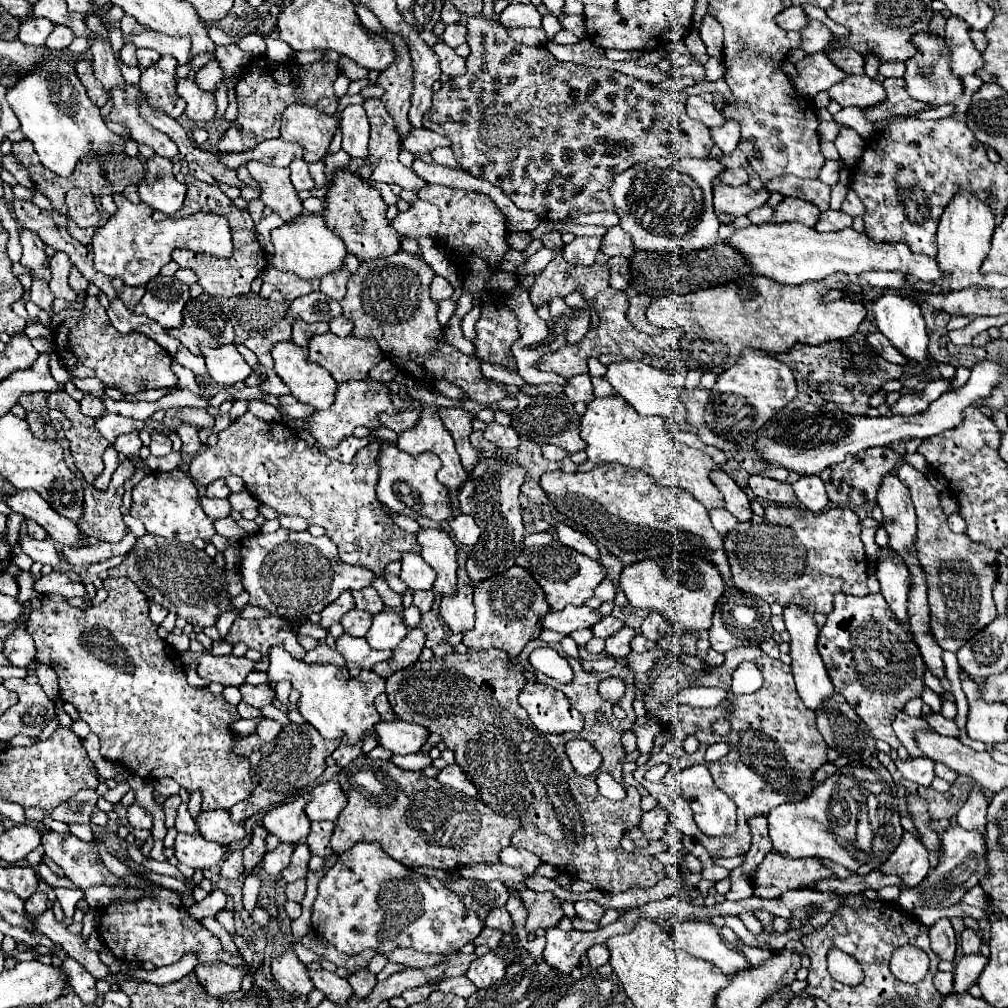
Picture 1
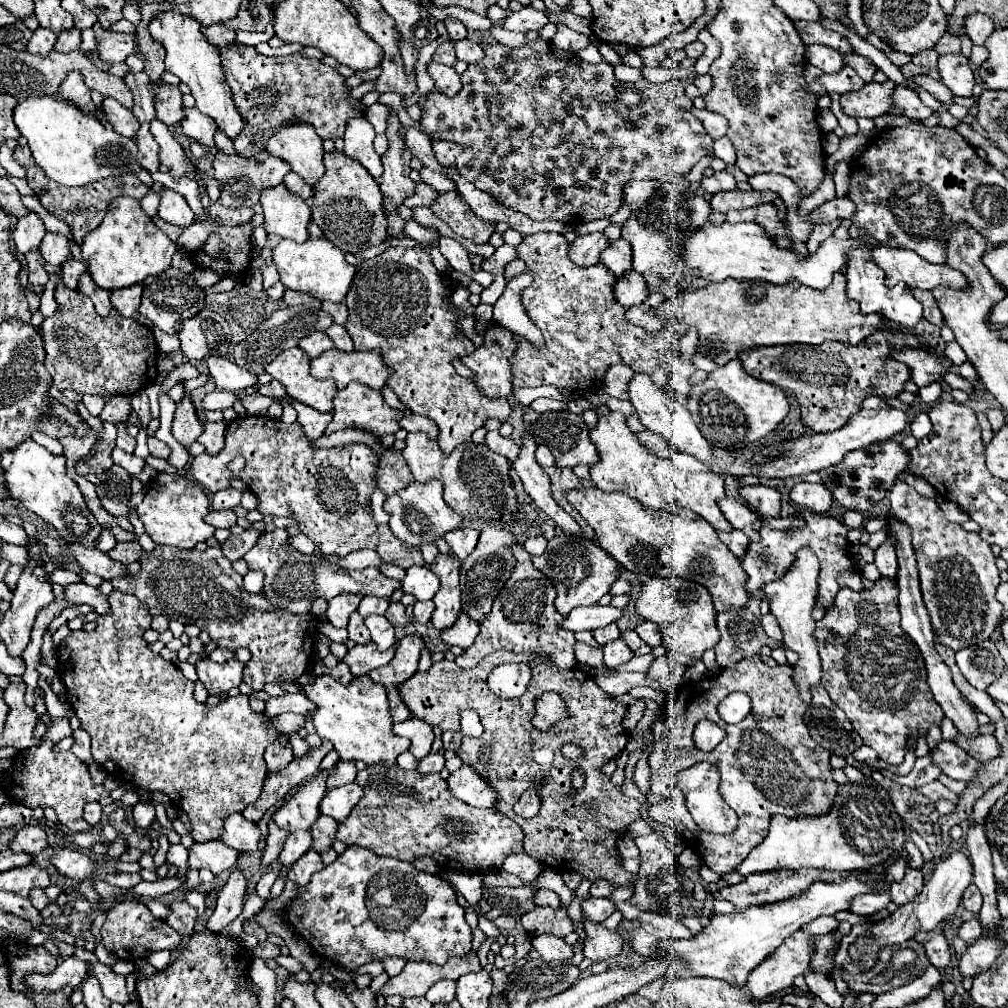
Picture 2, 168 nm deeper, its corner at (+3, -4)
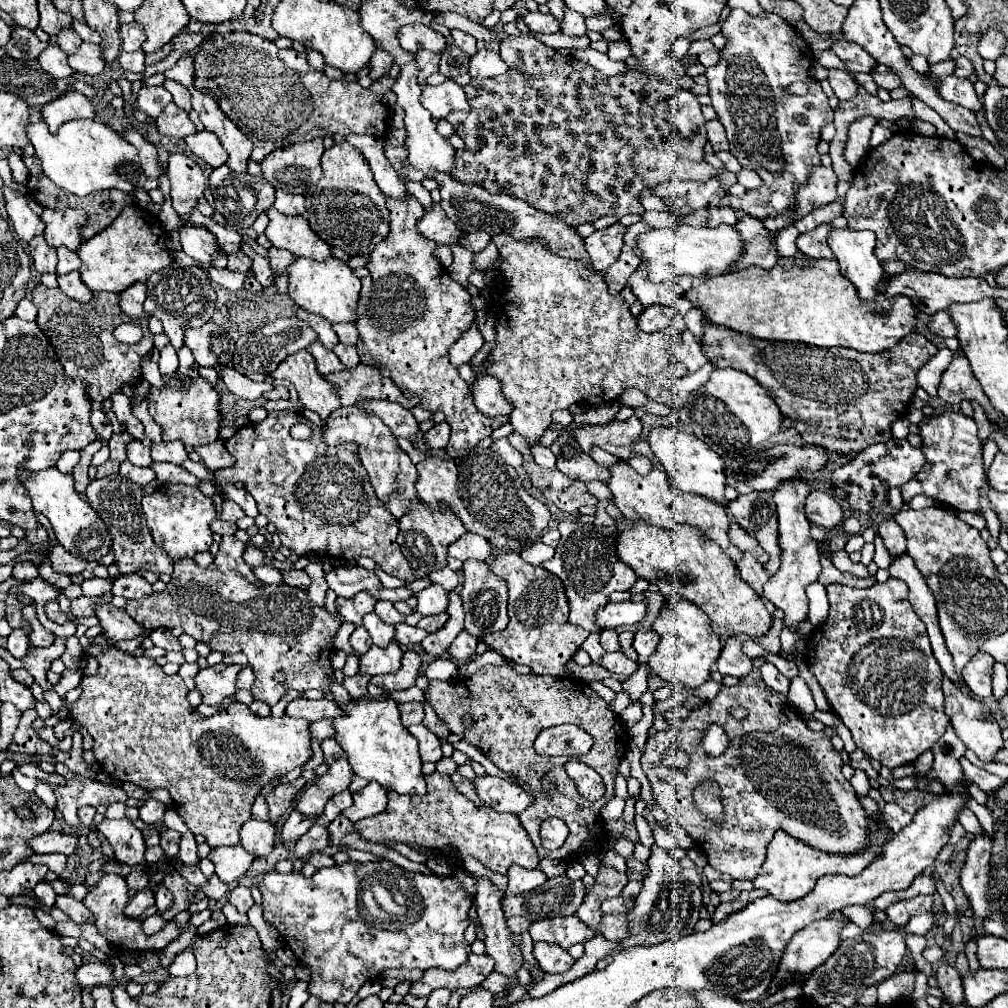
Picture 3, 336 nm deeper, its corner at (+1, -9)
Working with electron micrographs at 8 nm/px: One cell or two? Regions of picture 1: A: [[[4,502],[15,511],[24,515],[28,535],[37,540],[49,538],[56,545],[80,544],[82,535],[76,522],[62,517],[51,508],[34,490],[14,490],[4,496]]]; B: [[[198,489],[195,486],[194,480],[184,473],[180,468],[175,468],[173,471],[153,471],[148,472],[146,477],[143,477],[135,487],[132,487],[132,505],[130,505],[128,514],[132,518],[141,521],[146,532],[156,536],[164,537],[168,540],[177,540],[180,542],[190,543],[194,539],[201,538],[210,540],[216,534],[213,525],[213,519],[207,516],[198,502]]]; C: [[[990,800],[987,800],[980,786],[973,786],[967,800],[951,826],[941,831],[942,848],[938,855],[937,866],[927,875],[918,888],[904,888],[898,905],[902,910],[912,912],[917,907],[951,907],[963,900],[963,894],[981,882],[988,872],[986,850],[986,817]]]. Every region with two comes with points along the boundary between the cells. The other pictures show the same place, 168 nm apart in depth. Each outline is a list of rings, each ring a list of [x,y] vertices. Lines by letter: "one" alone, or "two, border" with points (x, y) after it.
A: two, border (26, 518), (35, 520), (46, 531), (48, 537)
B: one
C: two, border (953, 820), (964, 828), (978, 829), (983, 832)

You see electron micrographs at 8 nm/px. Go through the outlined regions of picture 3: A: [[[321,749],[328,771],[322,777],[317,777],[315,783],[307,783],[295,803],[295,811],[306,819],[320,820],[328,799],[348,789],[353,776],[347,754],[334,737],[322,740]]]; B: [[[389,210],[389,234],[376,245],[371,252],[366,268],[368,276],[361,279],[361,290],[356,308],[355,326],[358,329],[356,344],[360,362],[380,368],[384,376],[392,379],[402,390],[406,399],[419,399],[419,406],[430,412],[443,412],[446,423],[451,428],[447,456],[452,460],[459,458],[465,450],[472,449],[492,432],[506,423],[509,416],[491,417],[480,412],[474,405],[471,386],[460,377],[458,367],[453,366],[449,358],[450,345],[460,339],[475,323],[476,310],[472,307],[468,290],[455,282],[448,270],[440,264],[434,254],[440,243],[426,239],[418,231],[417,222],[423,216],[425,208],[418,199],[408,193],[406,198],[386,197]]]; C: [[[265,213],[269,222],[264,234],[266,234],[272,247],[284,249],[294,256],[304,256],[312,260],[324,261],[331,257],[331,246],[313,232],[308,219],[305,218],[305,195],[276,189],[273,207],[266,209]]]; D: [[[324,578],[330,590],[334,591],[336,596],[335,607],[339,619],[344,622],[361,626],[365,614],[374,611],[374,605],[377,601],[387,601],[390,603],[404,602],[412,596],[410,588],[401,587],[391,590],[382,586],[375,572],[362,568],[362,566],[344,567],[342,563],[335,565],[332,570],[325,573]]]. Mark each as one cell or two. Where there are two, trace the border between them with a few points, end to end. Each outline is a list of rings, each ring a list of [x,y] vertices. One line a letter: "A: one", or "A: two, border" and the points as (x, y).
A: one
B: one
C: two, border (272, 207), (287, 215), (298, 213), (304, 215)
D: two, border (338, 597), (350, 597), (358, 591), (364, 590), (376, 601)

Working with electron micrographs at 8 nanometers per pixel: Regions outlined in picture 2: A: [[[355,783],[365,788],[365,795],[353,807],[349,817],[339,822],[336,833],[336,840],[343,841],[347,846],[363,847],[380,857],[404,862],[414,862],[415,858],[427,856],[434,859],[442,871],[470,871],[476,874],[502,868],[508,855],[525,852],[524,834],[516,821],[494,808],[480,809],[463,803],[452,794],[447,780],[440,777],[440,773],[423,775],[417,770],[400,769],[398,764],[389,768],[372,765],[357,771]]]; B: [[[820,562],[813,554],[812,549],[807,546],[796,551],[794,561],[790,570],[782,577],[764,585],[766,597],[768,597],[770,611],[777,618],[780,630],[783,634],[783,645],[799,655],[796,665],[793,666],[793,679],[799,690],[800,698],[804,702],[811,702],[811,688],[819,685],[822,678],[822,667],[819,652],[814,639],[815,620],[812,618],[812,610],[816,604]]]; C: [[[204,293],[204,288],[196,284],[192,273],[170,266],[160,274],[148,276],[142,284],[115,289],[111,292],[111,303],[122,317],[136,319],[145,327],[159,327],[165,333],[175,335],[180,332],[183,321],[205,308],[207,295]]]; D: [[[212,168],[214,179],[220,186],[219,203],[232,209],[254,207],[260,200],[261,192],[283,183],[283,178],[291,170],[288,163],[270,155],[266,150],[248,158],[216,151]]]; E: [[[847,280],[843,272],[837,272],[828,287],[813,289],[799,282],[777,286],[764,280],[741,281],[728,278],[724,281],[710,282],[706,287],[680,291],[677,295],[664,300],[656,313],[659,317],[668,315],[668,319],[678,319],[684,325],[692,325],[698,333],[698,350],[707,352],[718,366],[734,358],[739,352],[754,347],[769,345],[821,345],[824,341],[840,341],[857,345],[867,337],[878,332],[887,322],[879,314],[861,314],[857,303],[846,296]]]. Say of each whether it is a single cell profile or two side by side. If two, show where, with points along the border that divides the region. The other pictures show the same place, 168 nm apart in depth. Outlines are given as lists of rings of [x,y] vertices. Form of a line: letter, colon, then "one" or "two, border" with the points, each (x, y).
A: one
B: one
C: two, border (142, 284), (140, 303), (137, 309), (153, 325)
D: one
E: one

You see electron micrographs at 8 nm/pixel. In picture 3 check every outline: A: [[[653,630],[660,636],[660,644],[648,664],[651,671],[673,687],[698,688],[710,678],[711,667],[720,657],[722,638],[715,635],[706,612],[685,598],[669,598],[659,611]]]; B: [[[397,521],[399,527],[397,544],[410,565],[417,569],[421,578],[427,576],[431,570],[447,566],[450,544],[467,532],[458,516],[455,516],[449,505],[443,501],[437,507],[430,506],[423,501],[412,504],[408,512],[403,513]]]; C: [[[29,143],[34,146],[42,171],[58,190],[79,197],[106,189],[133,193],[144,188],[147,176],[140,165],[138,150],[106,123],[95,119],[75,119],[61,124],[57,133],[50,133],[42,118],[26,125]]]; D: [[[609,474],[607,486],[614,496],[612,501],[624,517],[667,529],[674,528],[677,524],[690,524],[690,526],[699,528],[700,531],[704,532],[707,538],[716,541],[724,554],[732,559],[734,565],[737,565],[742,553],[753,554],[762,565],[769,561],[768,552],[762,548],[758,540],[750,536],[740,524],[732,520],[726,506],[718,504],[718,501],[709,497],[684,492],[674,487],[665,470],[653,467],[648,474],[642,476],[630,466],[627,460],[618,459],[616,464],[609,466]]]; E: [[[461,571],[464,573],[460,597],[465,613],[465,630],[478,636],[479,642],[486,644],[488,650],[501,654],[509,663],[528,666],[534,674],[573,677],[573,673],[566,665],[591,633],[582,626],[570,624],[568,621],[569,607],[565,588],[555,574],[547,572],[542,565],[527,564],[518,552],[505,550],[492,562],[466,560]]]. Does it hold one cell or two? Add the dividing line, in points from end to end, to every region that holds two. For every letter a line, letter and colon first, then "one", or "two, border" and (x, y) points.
A: one
B: one
C: one
D: two, border (732, 520), (729, 523), (727, 536), (742, 552)
E: two, border (490, 562), (490, 567), (507, 584), (508, 621), (500, 631), (484, 634), (479, 638)

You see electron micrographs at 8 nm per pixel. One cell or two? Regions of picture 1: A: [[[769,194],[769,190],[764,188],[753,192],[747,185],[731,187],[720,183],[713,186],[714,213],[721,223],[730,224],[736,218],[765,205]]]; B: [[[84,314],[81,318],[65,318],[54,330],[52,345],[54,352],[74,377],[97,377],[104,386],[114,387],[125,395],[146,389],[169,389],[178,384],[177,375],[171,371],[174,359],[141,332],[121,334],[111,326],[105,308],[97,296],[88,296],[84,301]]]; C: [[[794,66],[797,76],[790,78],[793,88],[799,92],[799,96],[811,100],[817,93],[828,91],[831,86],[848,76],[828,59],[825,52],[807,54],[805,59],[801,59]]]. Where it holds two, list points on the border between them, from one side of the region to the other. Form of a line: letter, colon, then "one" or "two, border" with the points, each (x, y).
A: one
B: one
C: one

